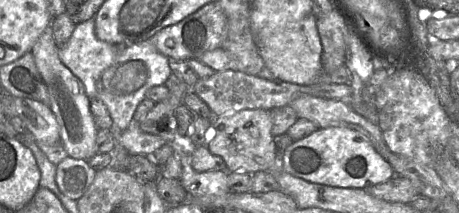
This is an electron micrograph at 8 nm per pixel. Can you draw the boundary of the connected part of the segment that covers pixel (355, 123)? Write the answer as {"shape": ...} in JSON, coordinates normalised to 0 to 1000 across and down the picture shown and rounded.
{"shape":[[[660,451],[641,465],[630,498],[641,512],[649,554],[675,563],[693,601],[749,596],[786,620],[839,746],[839,704],[847,700],[834,657],[824,577],[778,535],[752,469]]]}

